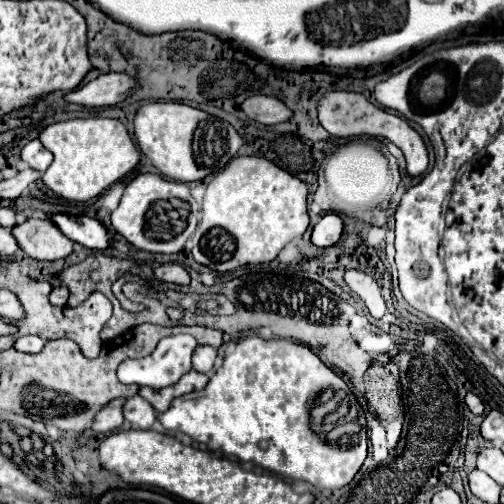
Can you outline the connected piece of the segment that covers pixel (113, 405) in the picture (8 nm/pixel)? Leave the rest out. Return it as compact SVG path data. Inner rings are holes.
M116 399L116 401L110 401L108 405L104 405L100 415L96 415L92 429L98 431L98 433L108 433L108 431L118 429L124 423L124 413L122 413L124 401L126 399Z

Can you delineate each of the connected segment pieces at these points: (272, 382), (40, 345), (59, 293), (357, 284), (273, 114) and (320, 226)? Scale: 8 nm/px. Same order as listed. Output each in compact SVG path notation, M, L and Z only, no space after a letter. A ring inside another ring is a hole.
M256 335L246 337L246 339L238 341L236 349L234 349L230 355L224 357L222 367L216 371L216 375L214 375L208 383L210 383L210 385L206 385L202 393L190 393L190 395L184 395L182 399L174 399L174 403L170 405L170 409L168 409L166 413L160 413L160 415L158 415L158 421L164 425L166 431L180 431L180 433L186 433L186 435L190 435L194 441L204 443L210 451L220 449L224 455L236 455L240 461L254 461L256 465L260 465L260 467L264 467L264 469L268 469L268 471L272 471L272 473L284 475L286 479L302 479L302 481L308 481L308 483L312 483L314 487L320 487L320 489L340 489L340 487L348 485L348 483L354 479L354 475L358 473L358 469L362 467L362 463L364 463L368 452L368 434L367 431L365 431L366 417L364 413L359 413L357 418L362 429L359 433L359 443L358 445L354 445L354 447L350 447L350 449L340 449L340 447L328 445L328 443L322 441L322 439L312 431L312 427L310 427L310 409L312 409L310 403L312 403L324 389L330 387L330 389L334 389L334 391L344 391L344 393L348 393L348 395L352 395L352 393L350 393L348 385L346 385L332 369L328 369L328 367L320 361L320 357L314 355L308 347L298 345L298 343L292 343L292 341L286 341L286 339L270 339L270 341L266 341L266 339L260 339L260 337L256 337Z
M28 335L28 337L20 337L14 347L24 353L40 353L44 349L44 345L46 345L44 339L40 339L36 335Z
M59 287L52 289L49 295L49 301L54 306L64 307L67 305L69 297L69 290L65 287Z
M348 269L346 275L344 275L344 281L366 303L372 317L380 319L386 313L386 303L382 299L380 287L378 287L374 277L370 277L368 273L358 271L358 269Z
M266 95L248 97L242 103L242 111L250 119L264 123L264 125L274 125L274 123L280 123L280 121L286 121L292 115L292 111L280 99L266 97Z
M326 213L316 225L314 225L314 231L312 231L312 243L316 247L332 247L340 241L342 237L342 229L344 229L344 223L340 219L340 215L336 213Z

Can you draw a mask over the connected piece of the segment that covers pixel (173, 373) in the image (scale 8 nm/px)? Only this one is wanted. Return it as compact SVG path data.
M174 335L160 341L160 347L156 347L148 357L142 359L128 359L122 361L118 367L118 379L122 383L136 383L136 385L150 385L150 387L168 387L180 381L184 373L191 369L191 358L196 349L196 339L192 335Z

